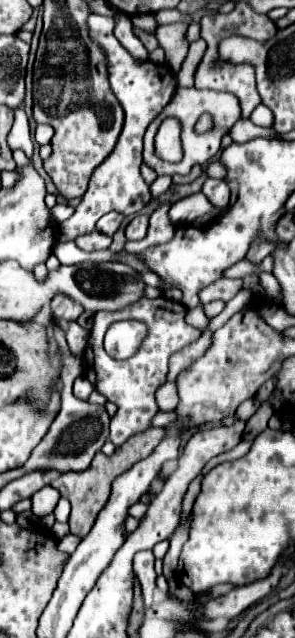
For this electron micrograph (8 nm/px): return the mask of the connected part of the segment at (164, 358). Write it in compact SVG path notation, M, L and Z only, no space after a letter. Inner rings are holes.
M166 297L140 299L140 301L124 307L122 311L94 313L88 347L84 349L84 357L82 357L82 369L84 369L84 375L90 379L90 383L102 395L106 395L108 401L118 405L118 411L110 421L110 441L114 445L120 445L120 443L124 443L124 439L128 439L140 431L146 431L150 427L152 417L158 413L154 393L162 383L166 383L170 355L200 337L200 331L194 329L192 325L188 325L184 315L186 315L186 307L182 303L170 301ZM122 319L130 319L130 321L136 319L136 321L142 321L144 325L148 325L148 337L142 341L140 351L134 357L124 359L124 361L114 361L110 355L106 355L106 351L102 347L102 339L104 339L106 327L110 323L116 323Z

